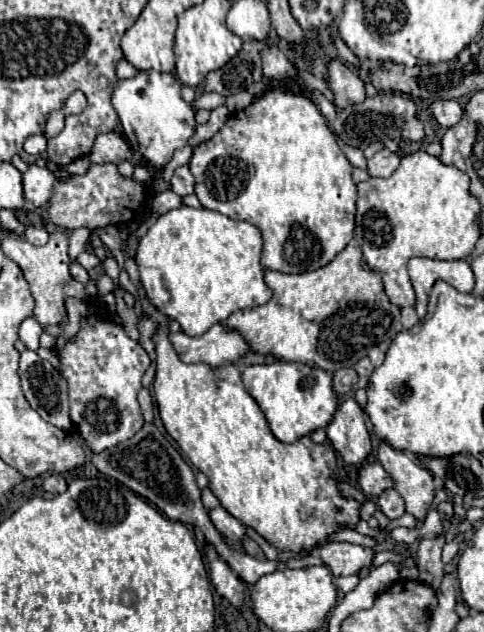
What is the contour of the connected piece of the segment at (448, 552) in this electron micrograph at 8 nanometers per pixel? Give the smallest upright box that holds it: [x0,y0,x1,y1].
[443,533,465,563]

